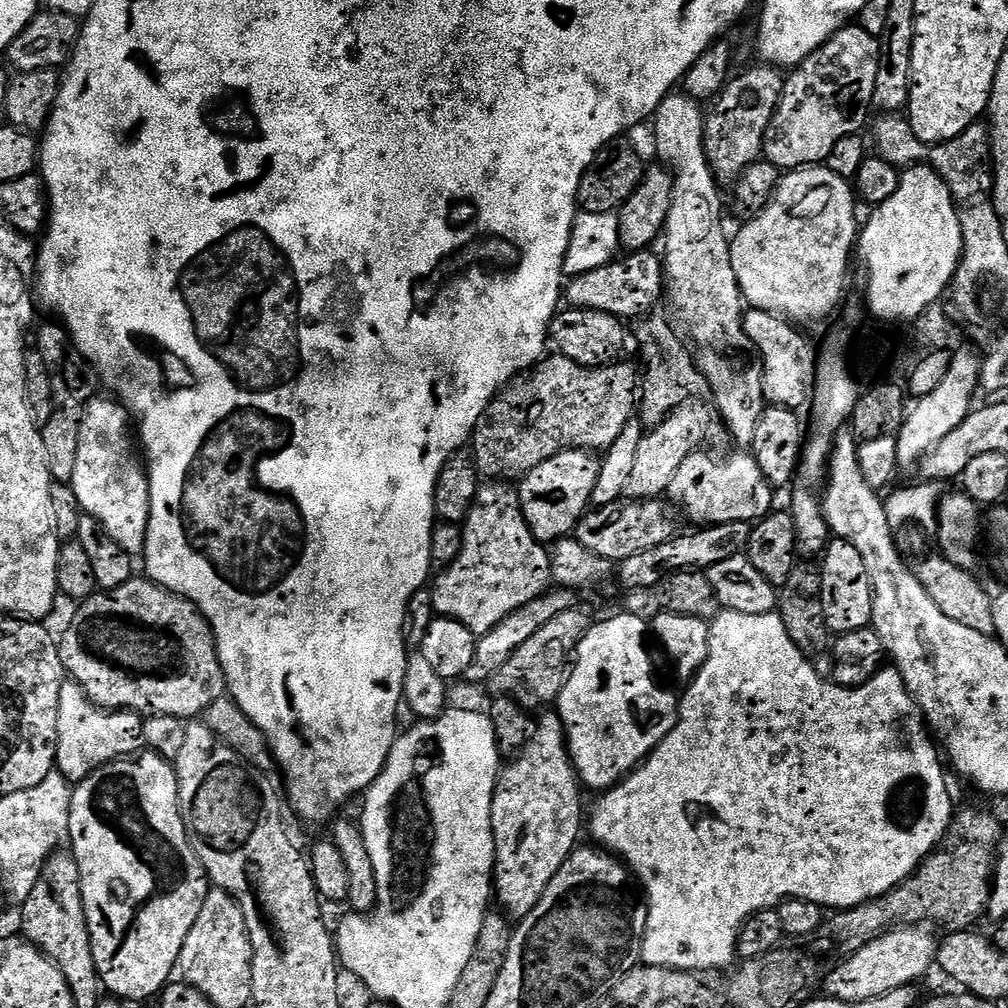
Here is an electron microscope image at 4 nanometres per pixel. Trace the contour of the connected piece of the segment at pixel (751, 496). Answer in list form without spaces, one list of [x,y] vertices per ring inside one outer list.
[[[697,450],[682,462],[674,482],[670,482],[666,493],[673,505],[681,504],[684,512],[696,526],[707,526],[730,522],[759,522],[773,511],[772,484],[762,474],[755,455],[748,450],[736,450],[729,456],[711,456],[705,450]]]

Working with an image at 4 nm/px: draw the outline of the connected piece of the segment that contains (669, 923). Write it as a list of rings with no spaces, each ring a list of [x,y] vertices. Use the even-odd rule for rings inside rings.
[[[724,610],[721,611],[715,620],[711,621],[710,654],[706,658],[706,662],[699,674],[685,688],[688,689],[685,690],[684,697],[682,695],[679,697],[676,724],[670,730],[670,734],[666,734],[664,741],[644,759],[644,763],[640,767],[635,768],[626,779],[615,784],[607,792],[603,793],[597,799],[600,801],[592,808],[592,836],[597,840],[593,841],[601,849],[607,850],[613,856],[623,859],[624,863],[634,873],[635,879],[642,885],[642,892],[646,897],[648,917],[646,918],[644,940],[640,944],[640,959],[643,963],[662,966],[663,968],[684,968],[687,972],[716,972],[717,970],[721,970],[720,968],[728,967],[728,969],[731,969],[738,960],[736,943],[740,937],[742,926],[755,912],[767,912],[775,909],[786,900],[809,900],[828,910],[847,910],[867,900],[885,896],[891,888],[896,888],[907,876],[912,875],[927,856],[931,856],[933,852],[937,851],[938,845],[948,834],[949,826],[954,823],[952,796],[948,793],[948,780],[944,777],[944,768],[940,765],[940,756],[936,753],[935,746],[932,745],[933,737],[926,727],[926,721],[920,707],[917,706],[914,698],[909,694],[906,688],[906,682],[899,669],[895,666],[881,667],[876,677],[870,682],[863,684],[860,688],[841,688],[839,684],[829,682],[825,677],[819,676],[816,673],[813,661],[802,650],[798,650],[798,646],[790,638],[790,634],[786,634],[786,626],[779,614],[776,612],[767,612],[766,614],[738,614],[737,612]],[[904,776],[920,776],[920,780],[924,780],[924,788],[928,788],[928,808],[924,808],[924,820],[920,820],[920,824],[916,824],[916,828],[910,829],[909,832],[900,832],[900,826],[888,824],[888,816],[884,816],[884,800],[890,799],[888,792],[892,789],[892,784],[896,784],[896,780],[904,780]]]

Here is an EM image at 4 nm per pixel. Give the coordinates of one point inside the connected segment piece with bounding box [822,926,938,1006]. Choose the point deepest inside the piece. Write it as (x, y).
(894, 961)

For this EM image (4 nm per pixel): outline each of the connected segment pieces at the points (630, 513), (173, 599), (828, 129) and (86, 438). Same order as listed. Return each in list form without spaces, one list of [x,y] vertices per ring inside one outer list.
[[[625,499],[606,506],[593,507],[585,512],[578,522],[574,538],[586,550],[594,550],[602,558],[619,562],[626,558],[634,558],[634,554],[642,554],[642,550],[653,549],[674,536],[672,516],[668,513],[669,505],[663,499],[634,500]]]
[[[133,578],[117,588],[97,591],[95,596],[89,596],[77,608],[80,609],[73,614],[72,621],[69,622],[68,629],[64,632],[64,637],[61,635],[58,640],[62,666],[72,681],[78,686],[82,686],[85,694],[100,708],[127,710],[148,716],[176,716],[182,721],[188,722],[193,718],[203,717],[207,713],[208,707],[219,696],[225,695],[224,671],[222,670],[222,662],[218,658],[216,635],[213,634],[212,627],[208,625],[208,619],[186,597],[174,594],[169,588],[163,588],[161,584],[156,584],[153,580]]]
[[[859,26],[839,28],[822,47],[814,50],[814,54],[787,73],[776,117],[766,130],[763,159],[781,170],[823,165],[836,143],[847,136],[857,135],[861,131],[860,127],[869,123],[868,112],[872,108],[874,78],[878,78],[879,61],[880,42],[877,37]]]
[[[97,395],[86,406],[86,414],[82,418],[82,434],[78,434],[78,462],[74,466],[71,486],[80,503],[81,513],[98,518],[106,534],[110,534],[110,538],[114,538],[114,542],[118,542],[122,550],[126,550],[133,558],[136,558],[144,551],[150,518],[148,473],[145,461],[138,451],[137,441],[134,439],[133,425],[132,428],[128,425],[130,413],[127,407],[119,399],[104,396]]]

